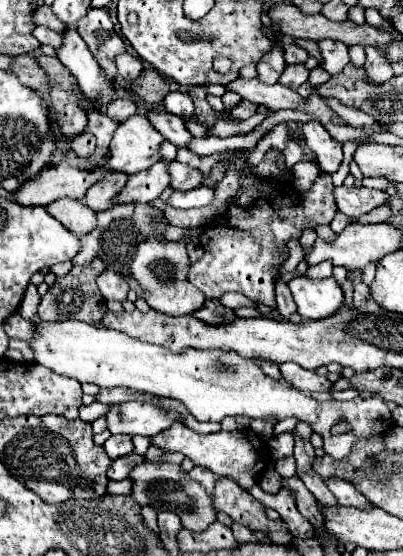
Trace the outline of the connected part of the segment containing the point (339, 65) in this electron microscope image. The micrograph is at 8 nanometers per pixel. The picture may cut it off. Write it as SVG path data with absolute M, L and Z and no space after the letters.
M325 39L319 42L323 54L323 68L329 74L341 72L349 64L349 47L341 41Z

